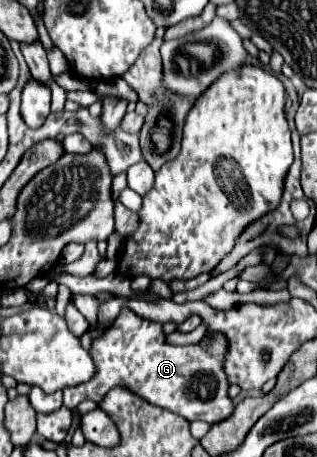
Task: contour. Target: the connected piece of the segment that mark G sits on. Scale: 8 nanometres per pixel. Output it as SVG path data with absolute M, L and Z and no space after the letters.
M121 309L115 323L105 329L105 335L95 339L89 353L93 355L97 375L79 385L63 389L63 403L69 409L77 409L83 399L99 403L113 387L127 387L151 405L163 407L171 413L185 417L187 421L205 421L209 425L221 423L227 415L233 415L233 401L227 395L229 383L223 373L225 337L211 335L197 345L171 347L165 343L163 325L157 321L141 319L135 313Z

